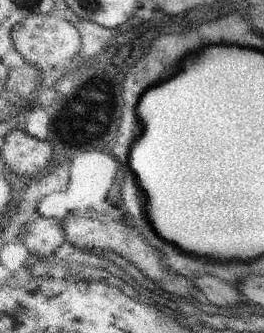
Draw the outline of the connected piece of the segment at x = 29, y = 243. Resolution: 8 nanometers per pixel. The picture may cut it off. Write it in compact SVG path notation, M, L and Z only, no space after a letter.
M38 215L25 227L23 241L33 259L43 259L63 245L63 241L66 241L65 236L60 222Z

